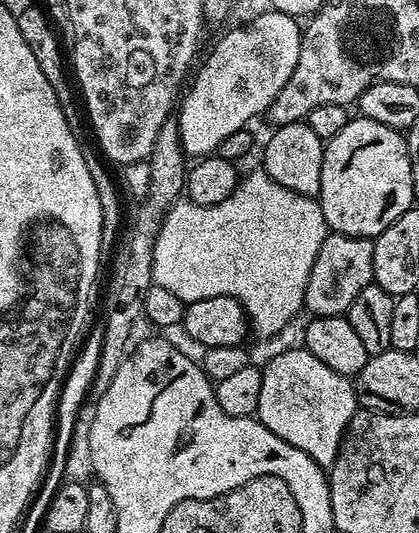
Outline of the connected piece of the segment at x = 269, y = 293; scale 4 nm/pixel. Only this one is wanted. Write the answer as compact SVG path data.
M256 171L248 175L240 176L239 185L233 191L233 195L229 195L229 199L224 199L221 203L217 203L213 207L201 207L200 205L191 205L189 211L191 213L178 213L178 208L172 207L166 212L159 234L156 236L156 243L152 251L152 282L154 284L165 287L168 291L173 291L173 295L177 295L177 299L181 299L184 303L190 303L197 299L209 299L217 295L225 295L237 299L237 303L241 303L241 307L247 312L247 320L249 329L252 334L255 333L259 337L275 337L295 316L298 315L299 309L304 308L303 300L305 299L305 287L309 283L309 271L313 271L313 263L317 259L317 251L321 251L321 243L327 238L328 228L325 215L321 211L318 200L305 195L297 195L295 191L289 191L287 187L281 187L281 183L277 183L268 173Z

